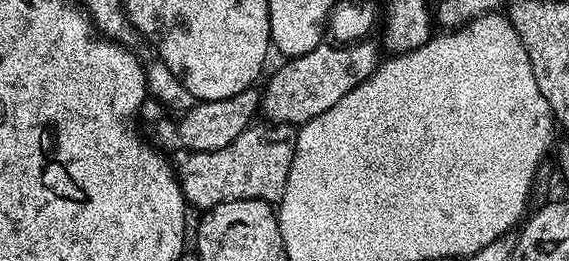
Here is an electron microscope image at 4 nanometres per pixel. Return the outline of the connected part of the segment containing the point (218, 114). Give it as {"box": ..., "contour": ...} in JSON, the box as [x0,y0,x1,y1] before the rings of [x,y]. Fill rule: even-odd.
{"box":[140,87,261,150],"contour":[[[250,87],[244,92],[234,97],[228,97],[224,101],[199,101],[187,107],[178,122],[172,117],[164,115],[165,107],[156,100],[148,100],[143,103],[140,111],[141,117],[150,124],[151,141],[169,150],[219,150],[226,147],[234,139],[238,139],[252,123],[254,114],[257,115],[261,105],[261,93],[255,88]],[[162,145],[162,146],[161,146]]]}

